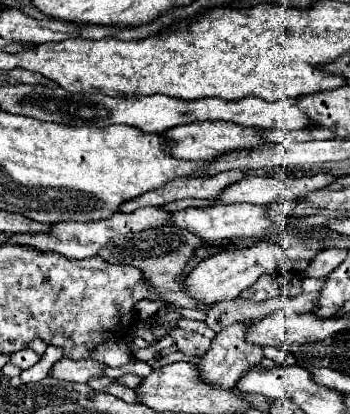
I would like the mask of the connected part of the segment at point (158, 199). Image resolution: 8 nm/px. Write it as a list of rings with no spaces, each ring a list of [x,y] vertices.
[[[231,169],[217,173],[215,177],[195,177],[195,179],[185,179],[185,181],[171,181],[165,189],[157,189],[153,193],[145,193],[145,197],[137,197],[137,201],[129,201],[125,209],[121,211],[135,211],[145,205],[165,205],[171,201],[179,199],[205,199],[211,203],[217,203],[221,193],[227,189],[227,185],[233,185],[239,179],[245,179],[247,175],[243,171]]]

